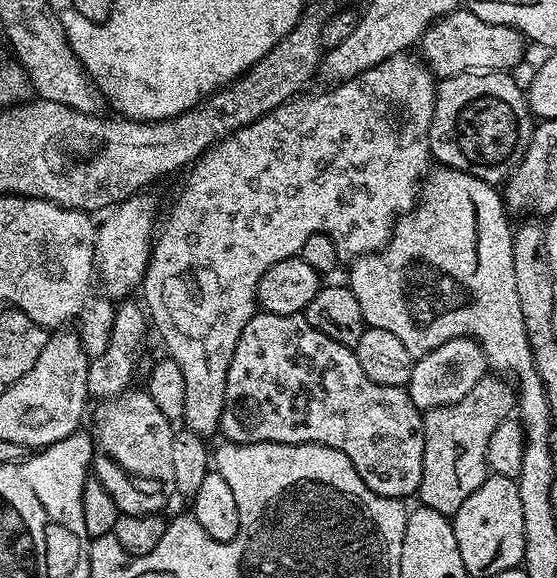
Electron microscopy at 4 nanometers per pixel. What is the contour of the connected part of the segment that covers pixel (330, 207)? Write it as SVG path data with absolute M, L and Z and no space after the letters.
M403 53L400 55L393 55L388 57L388 61L380 61L380 65L376 65L367 71L361 71L356 77L345 79L342 83L335 83L329 89L322 89L326 91L318 91L315 95L306 95L307 93L299 94L297 97L290 100L289 103L280 105L276 109L272 109L272 113L268 113L264 117L260 117L252 125L241 127L236 133L232 133L226 139L221 139L217 145L210 147L203 152L196 162L185 172L186 184L182 187L182 192L174 199L174 204L170 207L170 212L166 215L166 220L161 220L160 230L157 232L156 238L153 240L150 248L150 264L146 266L146 276L142 279L142 286L140 288L141 298L144 300L145 310L148 312L148 319L151 324L158 326L158 335L162 338L162 343L166 346L165 354L176 361L176 365L180 365L180 370L184 373L184 413L182 419L185 426L189 430L195 431L197 435L203 437L210 437L213 431L219 430L222 422L222 410L224 409L224 389L228 385L228 365L232 365L232 353L236 353L236 341L240 341L240 333L244 333L244 325L248 325L248 321L256 313L256 304L258 301L258 282L260 277L264 277L264 273L272 265L276 265L276 261L284 261L285 259L295 258L301 252L304 241L308 241L310 235L326 235L336 245L338 250L338 258L342 261L353 261L359 259L361 255L371 255L374 251L380 251L385 247L390 235L394 232L394 224L398 222L398 216L406 214L407 211L412 210L415 203L420 199L420 184L423 182L424 176L427 174L428 168L432 163L432 156L430 153L430 126L432 125L432 113L434 112L434 92L436 90L436 76L425 62L417 54Z

